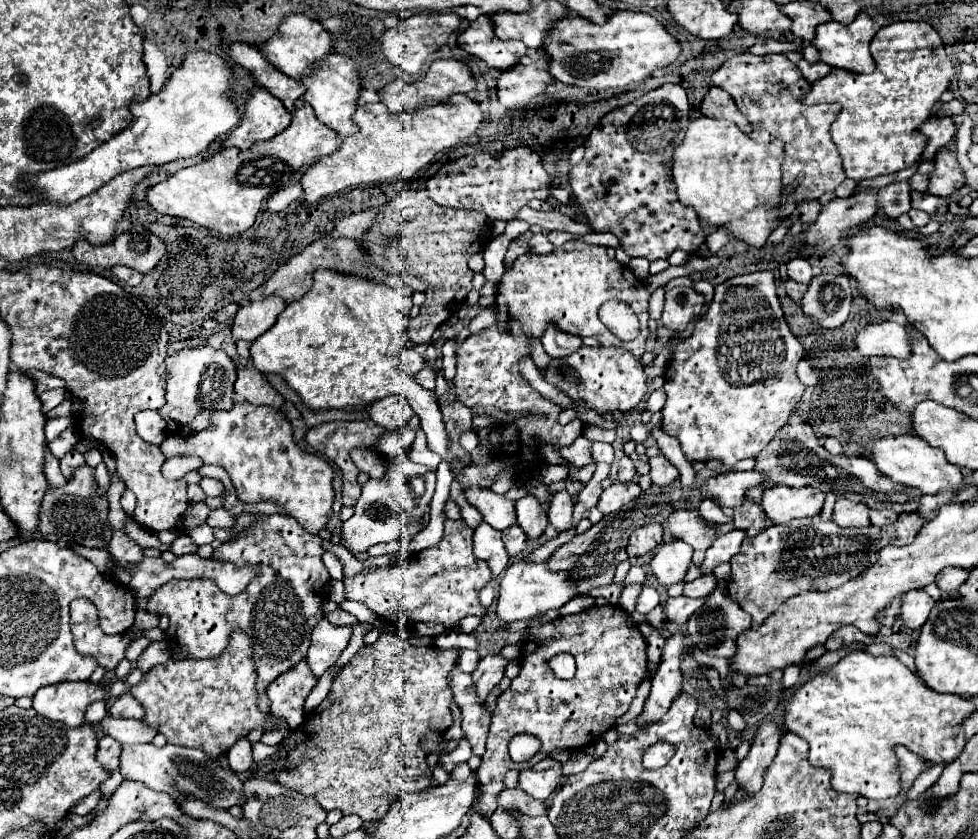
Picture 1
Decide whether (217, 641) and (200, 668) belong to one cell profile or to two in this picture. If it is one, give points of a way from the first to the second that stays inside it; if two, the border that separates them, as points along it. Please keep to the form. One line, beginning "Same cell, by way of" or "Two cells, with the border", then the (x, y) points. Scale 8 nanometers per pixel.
Two cells, with the border (172, 660), (215, 659), (215, 657), (219, 657), (221, 653), (225, 652), (232, 634), (236, 630), (244, 631), (249, 636), (253, 659)

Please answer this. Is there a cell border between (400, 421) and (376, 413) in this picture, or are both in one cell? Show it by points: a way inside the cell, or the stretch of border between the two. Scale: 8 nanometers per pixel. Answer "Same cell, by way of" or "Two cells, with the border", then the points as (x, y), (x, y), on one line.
Same cell, by way of (398, 409), (390, 409)

